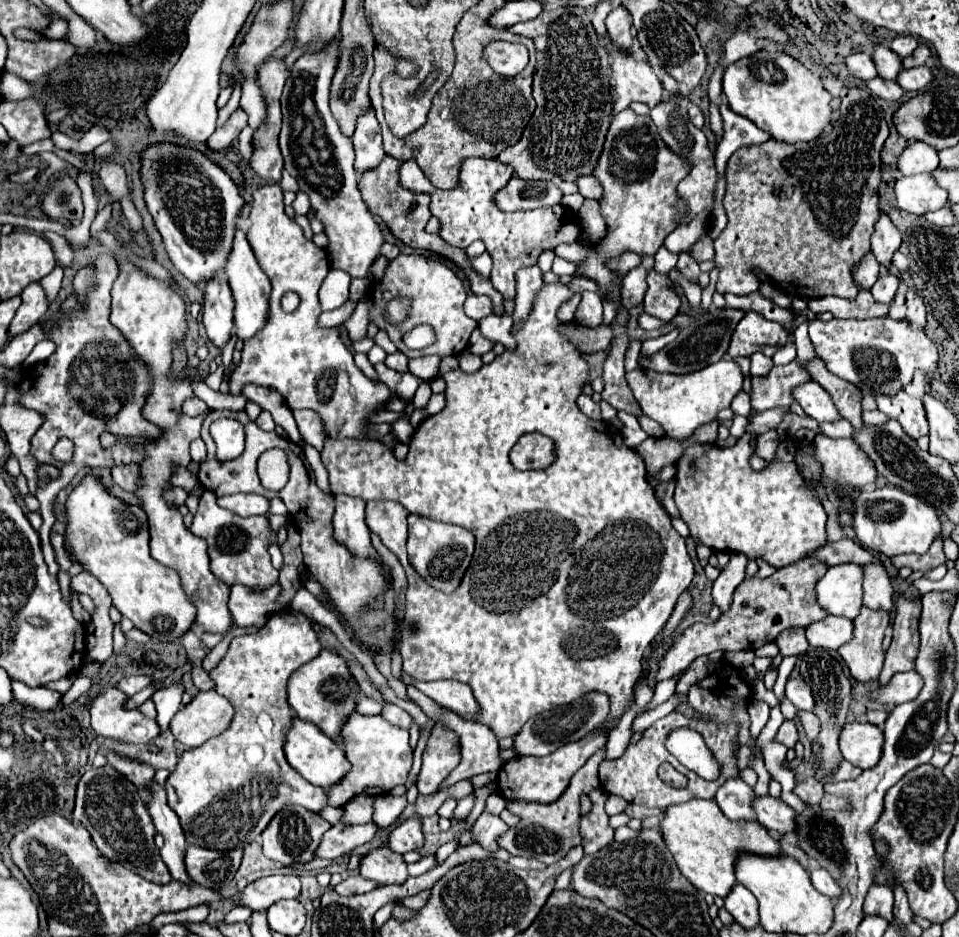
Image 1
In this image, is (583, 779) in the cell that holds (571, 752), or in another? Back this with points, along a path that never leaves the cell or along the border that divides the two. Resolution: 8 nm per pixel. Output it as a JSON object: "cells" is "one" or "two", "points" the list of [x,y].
{"cells":"two","points":[[552,803],[559,800],[559,797],[562,796],[565,789],[569,786],[573,775],[585,765],[587,759],[606,746]]}

